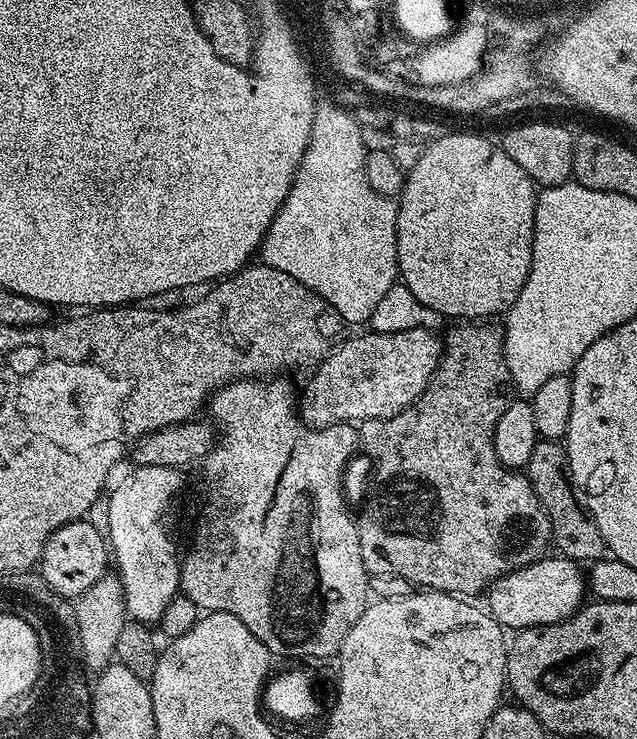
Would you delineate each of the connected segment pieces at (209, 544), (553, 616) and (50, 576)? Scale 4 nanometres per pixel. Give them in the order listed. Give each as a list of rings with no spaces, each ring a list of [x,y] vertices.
[[[245,378],[243,380],[233,380],[231,384],[225,384],[223,388],[220,388],[217,392],[212,393],[207,405],[207,411],[212,411],[212,417],[210,417],[211,423],[218,429],[218,439],[212,446],[212,451],[204,457],[200,468],[200,481],[197,482],[196,488],[200,491],[200,517],[196,520],[196,533],[192,536],[192,545],[188,548],[188,553],[183,553],[180,561],[180,592],[186,598],[190,598],[190,602],[194,602],[197,609],[203,610],[205,613],[210,612],[225,612],[226,614],[234,614],[234,618],[238,618],[238,622],[242,622],[242,626],[246,626],[246,630],[250,630],[250,634],[254,634],[254,638],[258,638],[258,642],[262,642],[268,647],[269,653],[273,657],[276,656],[297,656],[300,660],[324,660],[327,656],[335,657],[340,651],[342,642],[346,638],[346,634],[350,634],[350,630],[354,626],[354,622],[358,622],[358,618],[362,618],[364,609],[368,607],[370,603],[370,591],[369,591],[369,574],[364,569],[364,563],[362,562],[362,550],[360,549],[360,533],[361,529],[356,528],[356,524],[352,521],[350,511],[350,505],[345,500],[343,492],[343,472],[344,468],[352,457],[358,452],[358,432],[352,424],[331,424],[325,428],[309,428],[307,424],[303,423],[298,415],[298,400],[294,395],[292,397],[292,384],[288,381],[288,378]]]
[[[559,554],[545,555],[535,560],[533,564],[495,580],[486,592],[487,611],[508,630],[532,628],[535,624],[562,622],[567,616],[574,615],[577,608],[585,603],[586,576],[582,568],[580,572],[580,568],[581,565],[577,561]]]
[[[81,518],[54,530],[45,542],[38,561],[39,576],[58,595],[65,598],[81,596],[98,578],[106,575],[110,568],[110,545],[105,533],[91,524],[91,519]]]

